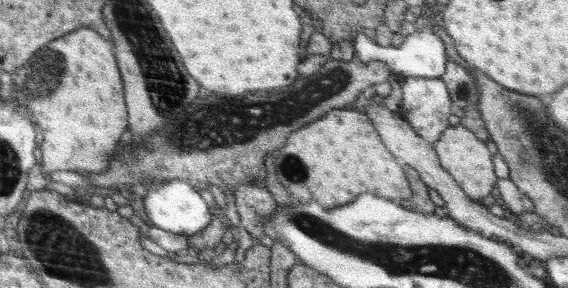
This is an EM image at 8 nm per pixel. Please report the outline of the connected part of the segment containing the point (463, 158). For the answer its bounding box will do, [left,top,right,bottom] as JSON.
[432,124,497,200]

